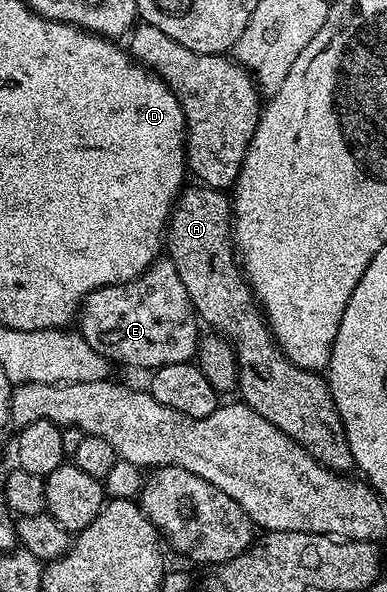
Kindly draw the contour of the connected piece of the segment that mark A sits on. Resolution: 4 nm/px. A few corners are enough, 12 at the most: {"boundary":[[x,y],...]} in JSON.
{"boundary":[[184,187],[165,252],[235,352],[242,403],[329,471],[355,459],[331,387],[281,351],[232,240]]}

